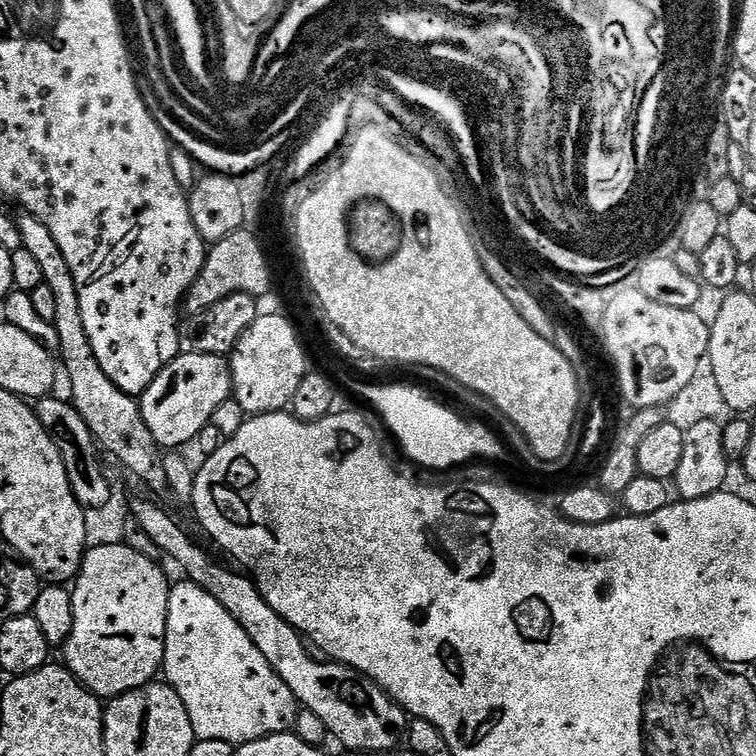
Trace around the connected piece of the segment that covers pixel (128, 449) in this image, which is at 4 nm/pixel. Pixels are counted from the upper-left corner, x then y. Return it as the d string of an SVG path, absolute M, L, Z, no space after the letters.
M21 211L15 217L18 230L22 234L23 251L38 261L42 266L44 284L50 286L54 295L55 318L52 321L60 338L58 351L60 362L70 382L71 403L80 414L83 421L89 426L92 436L95 437L101 449L110 452L132 476L137 476L152 492L169 491L164 465L164 452L160 443L150 434L150 426L142 418L139 399L125 394L121 388L114 386L110 378L98 365L97 356L90 346L85 327L82 326L81 307L78 306L77 288L74 278L70 274L70 266L62 258L62 250L58 250L58 242L54 242L54 234L34 218L34 214Z

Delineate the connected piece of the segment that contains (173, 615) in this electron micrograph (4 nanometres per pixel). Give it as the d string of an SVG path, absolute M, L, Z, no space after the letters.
M187 578L181 584L173 583L168 589L168 613L166 614L166 646L162 676L182 698L186 714L190 714L190 726L194 726L197 740L218 738L233 746L249 744L279 732L287 732L296 723L298 705L290 686L274 674L270 662L262 658L258 646L246 638L246 630L226 614L222 602L206 594L202 586Z

